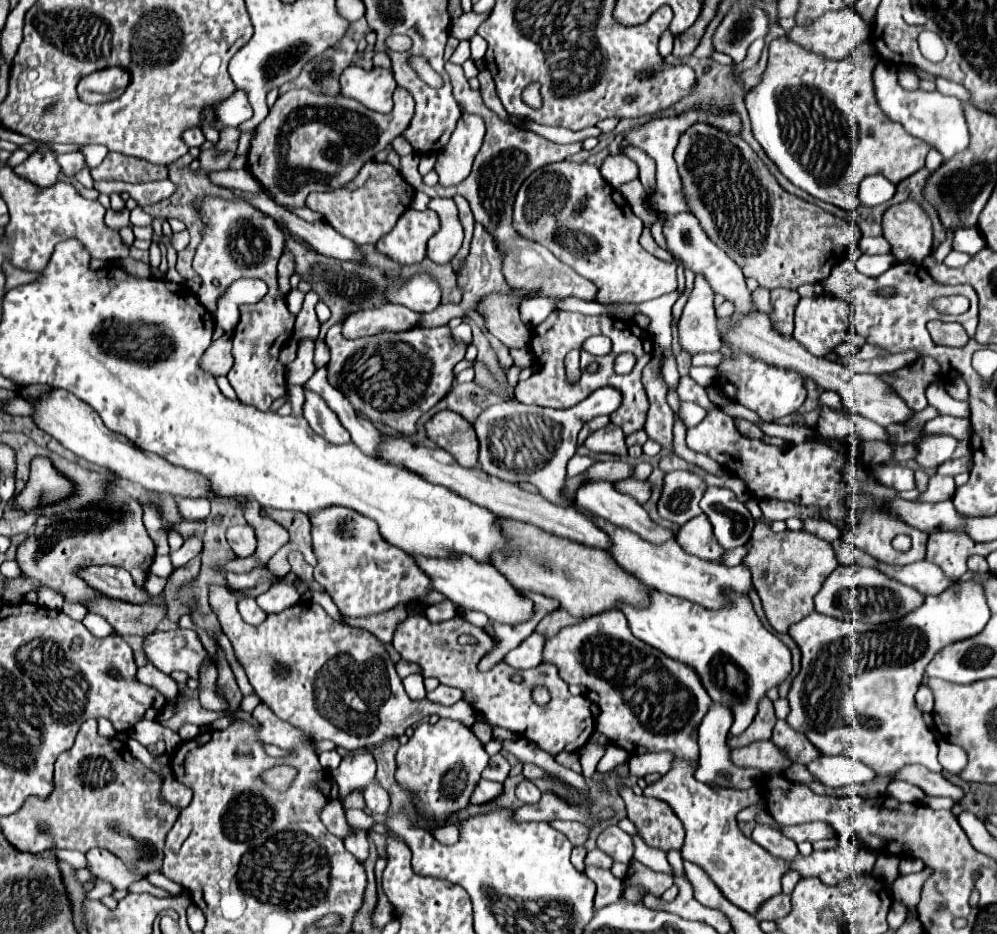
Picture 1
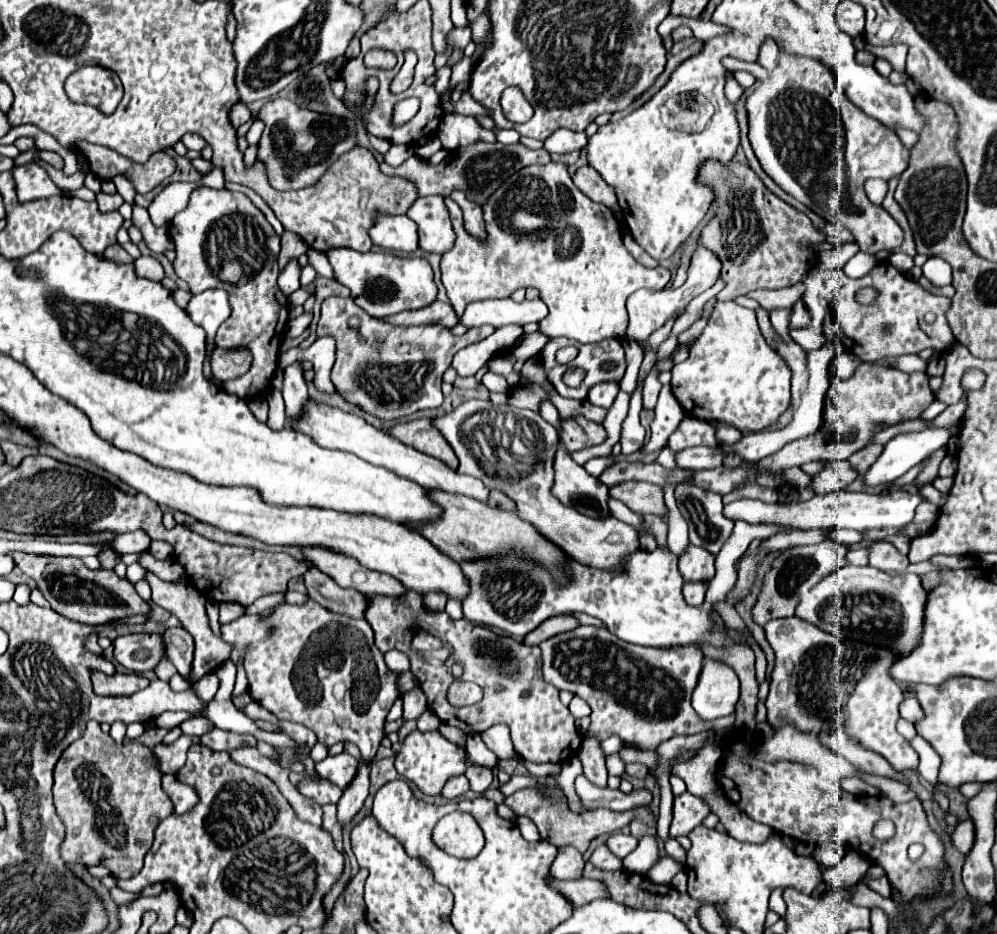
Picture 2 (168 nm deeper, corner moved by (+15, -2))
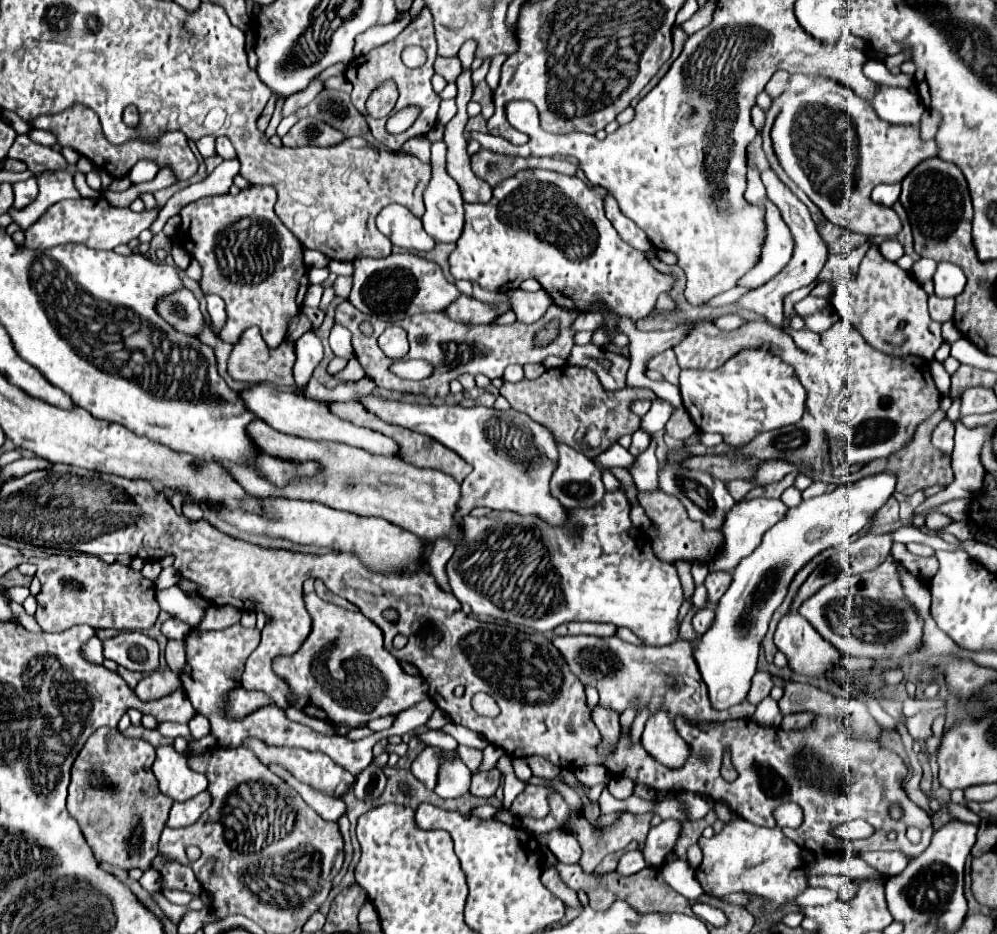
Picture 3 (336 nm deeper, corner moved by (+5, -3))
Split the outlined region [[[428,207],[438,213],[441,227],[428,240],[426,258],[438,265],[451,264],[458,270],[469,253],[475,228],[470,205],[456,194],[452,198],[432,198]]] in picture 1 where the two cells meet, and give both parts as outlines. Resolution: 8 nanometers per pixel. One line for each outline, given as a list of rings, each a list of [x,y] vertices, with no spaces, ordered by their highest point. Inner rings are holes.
[[[456,194],[453,195],[451,200],[456,203],[459,222],[464,231],[464,238],[460,251],[458,251],[458,254],[456,254],[456,257],[454,257],[451,262],[453,269],[458,270],[461,266],[463,258],[469,253],[473,230],[475,228],[475,219],[472,215],[470,205],[468,204],[467,200],[464,199],[464,197]]]
[[[432,198],[429,209],[438,213],[441,227],[431,236],[426,247],[426,258],[438,265],[451,264],[460,251],[464,231],[459,222],[456,203],[451,198]]]

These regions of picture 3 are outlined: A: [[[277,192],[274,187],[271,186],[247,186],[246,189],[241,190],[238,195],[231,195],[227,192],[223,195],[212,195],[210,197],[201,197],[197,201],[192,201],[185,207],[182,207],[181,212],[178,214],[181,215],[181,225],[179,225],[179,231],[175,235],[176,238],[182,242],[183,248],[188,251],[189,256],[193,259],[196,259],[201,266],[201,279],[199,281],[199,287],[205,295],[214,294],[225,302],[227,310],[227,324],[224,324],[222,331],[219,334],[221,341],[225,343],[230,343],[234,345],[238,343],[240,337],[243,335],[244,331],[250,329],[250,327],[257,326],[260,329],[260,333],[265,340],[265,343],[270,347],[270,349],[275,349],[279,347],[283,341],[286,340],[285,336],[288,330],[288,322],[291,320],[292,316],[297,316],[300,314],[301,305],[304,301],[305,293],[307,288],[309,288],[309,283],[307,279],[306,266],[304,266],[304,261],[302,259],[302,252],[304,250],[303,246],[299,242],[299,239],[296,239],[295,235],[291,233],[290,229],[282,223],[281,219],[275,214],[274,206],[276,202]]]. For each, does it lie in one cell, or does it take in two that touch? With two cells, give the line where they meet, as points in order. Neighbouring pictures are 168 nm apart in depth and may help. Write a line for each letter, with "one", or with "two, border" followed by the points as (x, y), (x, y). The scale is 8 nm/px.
A: one

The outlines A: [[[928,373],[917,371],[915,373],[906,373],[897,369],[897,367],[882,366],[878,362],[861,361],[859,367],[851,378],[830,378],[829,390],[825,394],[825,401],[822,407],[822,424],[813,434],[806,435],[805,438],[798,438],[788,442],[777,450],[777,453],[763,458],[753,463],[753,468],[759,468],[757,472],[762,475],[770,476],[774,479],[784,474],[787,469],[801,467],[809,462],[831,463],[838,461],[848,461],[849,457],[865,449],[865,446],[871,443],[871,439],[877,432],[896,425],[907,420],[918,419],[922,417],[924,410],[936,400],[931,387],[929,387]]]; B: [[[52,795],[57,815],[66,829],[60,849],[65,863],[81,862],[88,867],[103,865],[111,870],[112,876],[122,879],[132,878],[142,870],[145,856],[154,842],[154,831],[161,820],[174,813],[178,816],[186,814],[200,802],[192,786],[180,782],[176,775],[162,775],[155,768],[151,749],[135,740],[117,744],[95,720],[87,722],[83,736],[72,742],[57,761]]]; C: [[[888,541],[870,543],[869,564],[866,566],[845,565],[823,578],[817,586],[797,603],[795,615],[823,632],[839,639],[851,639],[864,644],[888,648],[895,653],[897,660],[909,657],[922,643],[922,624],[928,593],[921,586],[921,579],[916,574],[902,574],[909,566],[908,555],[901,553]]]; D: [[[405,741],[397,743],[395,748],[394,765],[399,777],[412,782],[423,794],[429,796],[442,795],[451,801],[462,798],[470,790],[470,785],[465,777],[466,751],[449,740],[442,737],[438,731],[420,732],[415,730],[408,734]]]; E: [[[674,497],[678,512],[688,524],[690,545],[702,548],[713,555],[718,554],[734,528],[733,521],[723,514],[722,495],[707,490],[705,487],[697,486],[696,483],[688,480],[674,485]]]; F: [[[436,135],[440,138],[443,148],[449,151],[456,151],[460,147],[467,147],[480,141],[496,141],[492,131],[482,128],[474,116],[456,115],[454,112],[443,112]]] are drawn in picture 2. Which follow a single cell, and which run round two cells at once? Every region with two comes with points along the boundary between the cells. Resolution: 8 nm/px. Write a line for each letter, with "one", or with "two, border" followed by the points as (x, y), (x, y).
A: one
B: two, border (162, 775), (161, 787), (172, 804), (174, 812)
C: two, border (868, 564), (890, 573), (901, 573)
D: two, border (463, 774), (452, 775), (442, 786), (441, 793)
E: one
F: one

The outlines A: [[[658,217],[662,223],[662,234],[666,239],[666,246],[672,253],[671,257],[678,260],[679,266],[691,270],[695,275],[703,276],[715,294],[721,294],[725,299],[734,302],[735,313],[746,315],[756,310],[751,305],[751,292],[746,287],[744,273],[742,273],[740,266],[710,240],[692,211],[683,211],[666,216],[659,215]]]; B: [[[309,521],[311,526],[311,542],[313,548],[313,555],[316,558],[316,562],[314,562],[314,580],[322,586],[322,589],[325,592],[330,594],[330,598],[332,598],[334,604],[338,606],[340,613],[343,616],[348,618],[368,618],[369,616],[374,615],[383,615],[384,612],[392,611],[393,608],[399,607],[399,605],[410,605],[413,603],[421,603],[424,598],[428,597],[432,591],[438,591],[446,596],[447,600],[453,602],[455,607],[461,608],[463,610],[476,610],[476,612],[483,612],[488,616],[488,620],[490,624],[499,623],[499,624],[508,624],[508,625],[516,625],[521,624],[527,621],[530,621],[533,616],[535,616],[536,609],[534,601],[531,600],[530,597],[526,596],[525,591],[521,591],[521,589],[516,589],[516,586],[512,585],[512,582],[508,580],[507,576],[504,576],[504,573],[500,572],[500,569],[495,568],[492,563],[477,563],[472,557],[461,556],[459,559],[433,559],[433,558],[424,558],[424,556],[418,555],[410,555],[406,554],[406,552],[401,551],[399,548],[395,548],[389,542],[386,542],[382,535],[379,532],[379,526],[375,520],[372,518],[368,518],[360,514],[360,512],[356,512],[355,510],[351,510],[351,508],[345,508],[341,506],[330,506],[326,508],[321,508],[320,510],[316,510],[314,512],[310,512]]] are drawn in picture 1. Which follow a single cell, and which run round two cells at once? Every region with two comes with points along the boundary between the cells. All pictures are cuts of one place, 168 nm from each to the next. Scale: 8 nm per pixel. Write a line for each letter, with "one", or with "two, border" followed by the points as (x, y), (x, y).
A: one
B: two, border (413, 555), (417, 565), (428, 576), (435, 590)

